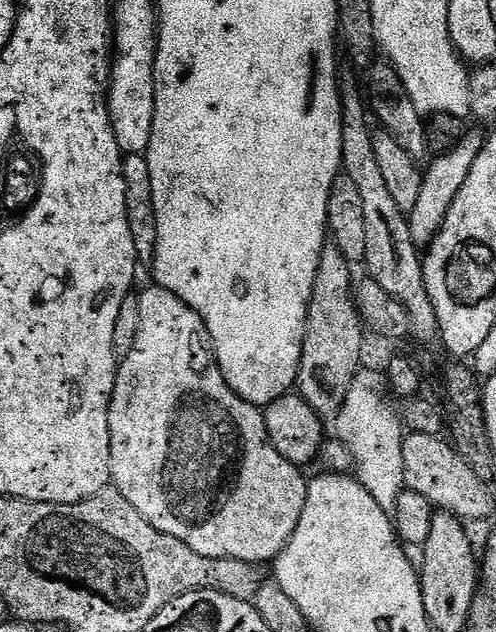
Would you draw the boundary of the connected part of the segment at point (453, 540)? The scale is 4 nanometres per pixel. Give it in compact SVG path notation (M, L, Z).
M442 514L434 521L428 543L434 551L430 564L421 565L420 575L428 589L428 604L433 615L466 616L474 611L480 591L480 560L474 557L474 548L470 545L470 536L462 529L463 521L454 514Z

